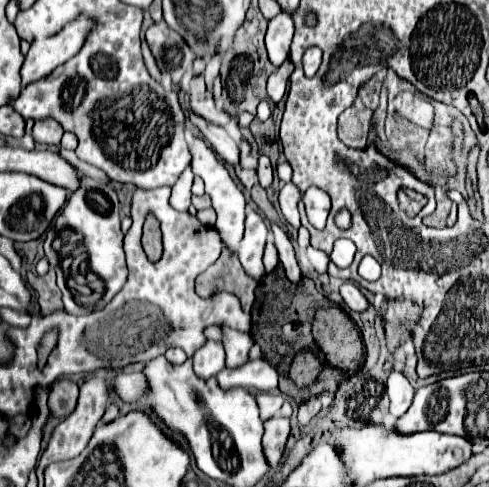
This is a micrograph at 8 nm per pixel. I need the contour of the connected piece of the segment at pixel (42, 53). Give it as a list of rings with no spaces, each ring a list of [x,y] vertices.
[[[79,16],[71,24],[67,24],[65,30],[51,38],[35,40],[23,60],[21,66],[21,88],[37,82],[39,78],[45,78],[51,74],[57,66],[67,62],[71,54],[77,54],[77,50],[83,46],[83,40],[87,38],[87,32],[93,28],[93,20],[87,16]]]

